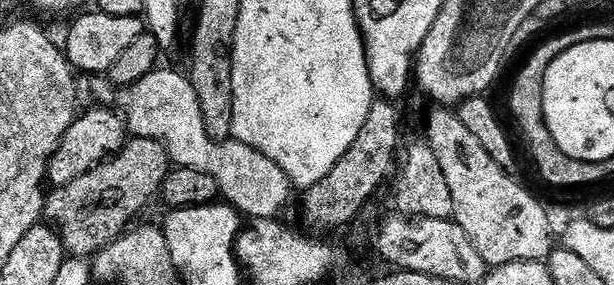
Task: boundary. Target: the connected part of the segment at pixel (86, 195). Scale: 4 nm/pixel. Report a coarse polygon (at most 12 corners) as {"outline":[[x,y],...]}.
{"outline":[[129,139],[48,194],[66,254],[89,259],[160,194],[170,162]]}

